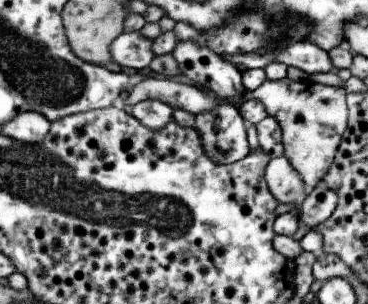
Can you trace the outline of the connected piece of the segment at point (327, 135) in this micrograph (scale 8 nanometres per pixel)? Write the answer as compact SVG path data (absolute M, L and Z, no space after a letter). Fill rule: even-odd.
M265 79L257 89L244 90L239 103L257 99L263 105L266 116L272 116L280 128L280 139L285 157L297 171L308 189L315 188L331 166L337 147L341 143L348 119L346 92L341 87L327 87L308 79L280 81Z

